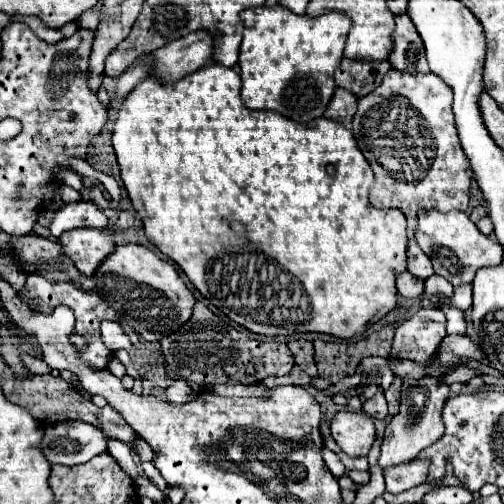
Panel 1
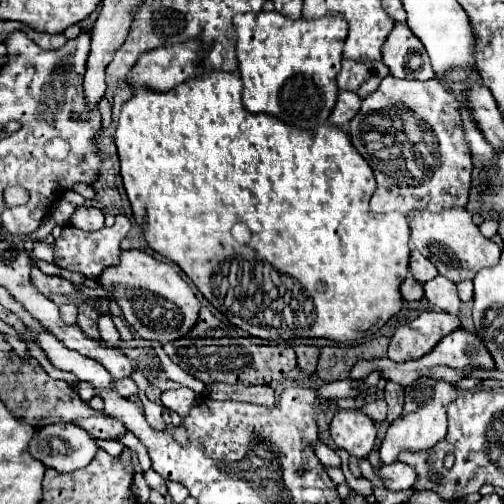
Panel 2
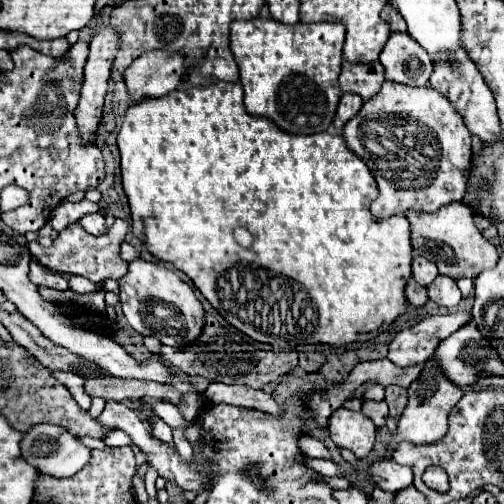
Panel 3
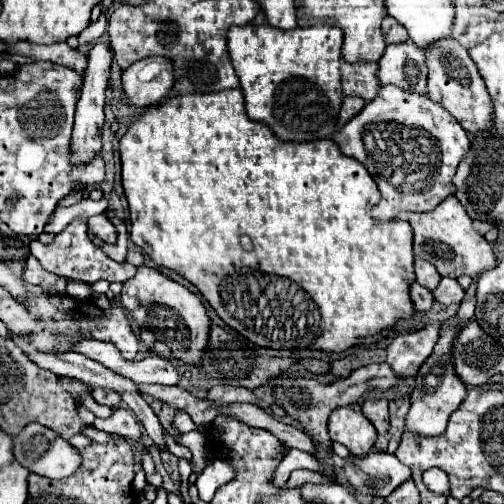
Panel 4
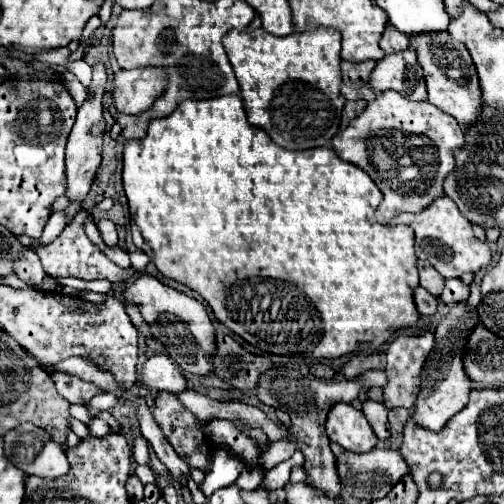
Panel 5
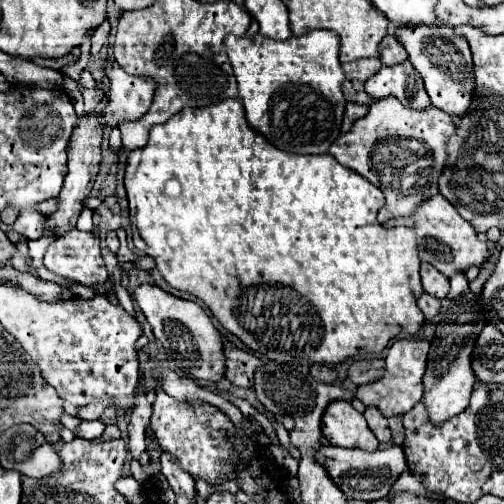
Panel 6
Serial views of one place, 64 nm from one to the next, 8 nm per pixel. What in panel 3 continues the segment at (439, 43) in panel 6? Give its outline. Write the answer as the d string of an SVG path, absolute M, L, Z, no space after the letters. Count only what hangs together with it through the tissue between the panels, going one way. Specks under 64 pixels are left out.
M460 56L460 60L452 60L452 64L434 64L434 74L430 76L430 86L440 90L444 96L448 96L448 100L454 102L456 110L464 118L464 124L468 126L468 130L474 136L478 136L480 140L484 140L488 144L500 140L502 130L500 130L494 96L492 96L490 88L486 86L484 78L480 76L476 64L468 56Z

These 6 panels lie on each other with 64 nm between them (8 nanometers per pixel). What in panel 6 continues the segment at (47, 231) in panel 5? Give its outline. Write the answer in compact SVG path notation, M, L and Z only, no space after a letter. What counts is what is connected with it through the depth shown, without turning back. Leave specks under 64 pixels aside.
M46 232L42 238L30 242L30 256L32 256L32 264L36 264L36 268L38 268L42 280L50 280L50 282L56 282L56 284L66 286L66 288L68 288L68 286L74 286L74 284L78 284L78 282L68 280L68 278L62 278L62 276L56 276L56 274L50 274L50 272L44 268L44 264L42 264L42 256L44 256L46 248L50 246L50 242L52 242L54 238L56 238L56 236L54 236L52 232Z

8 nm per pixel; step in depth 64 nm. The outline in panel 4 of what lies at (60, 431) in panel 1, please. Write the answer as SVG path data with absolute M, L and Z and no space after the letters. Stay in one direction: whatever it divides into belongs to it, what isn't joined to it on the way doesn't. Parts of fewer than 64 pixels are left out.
M28 424L20 434L14 436L14 456L30 472L36 472L40 476L54 478L54 480L72 476L82 464L80 452L68 440L64 440L58 432L54 432L42 424Z

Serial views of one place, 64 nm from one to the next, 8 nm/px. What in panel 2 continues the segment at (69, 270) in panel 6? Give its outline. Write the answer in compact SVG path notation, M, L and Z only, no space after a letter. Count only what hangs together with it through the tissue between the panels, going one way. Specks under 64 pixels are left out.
M116 216L114 226L91 232L86 232L80 228L64 228L60 238L54 242L56 264L60 268L80 272L86 278L96 280L100 276L100 272L104 272L104 268L116 264L118 254L120 254L120 240L128 234L130 228L132 228L132 222L130 222L128 216Z

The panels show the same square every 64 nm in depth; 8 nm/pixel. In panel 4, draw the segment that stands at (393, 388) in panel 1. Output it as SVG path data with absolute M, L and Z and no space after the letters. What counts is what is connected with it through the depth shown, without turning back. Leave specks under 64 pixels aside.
M402 396L389 401L389 434L390 444L388 444L388 452L394 454L398 444L400 444L400 436L404 432L404 416L410 409L410 399L407 396Z

